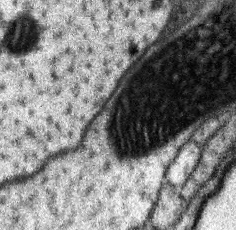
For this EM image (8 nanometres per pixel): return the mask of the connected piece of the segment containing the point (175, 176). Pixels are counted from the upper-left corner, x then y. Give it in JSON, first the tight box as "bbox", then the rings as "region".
{"bbox":[165,141,201,191],"region":[[[188,141],[178,157],[172,161],[170,169],[166,170],[165,180],[168,184],[172,185],[174,189],[181,191],[185,184],[189,181],[190,176],[195,170],[195,167],[201,160],[201,148],[194,141]]]}

